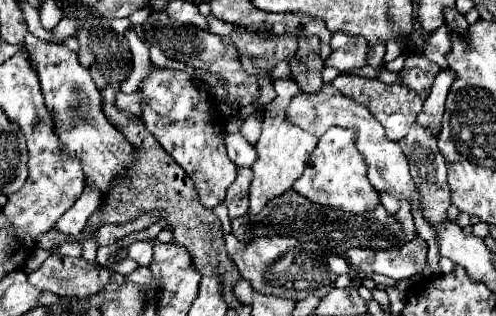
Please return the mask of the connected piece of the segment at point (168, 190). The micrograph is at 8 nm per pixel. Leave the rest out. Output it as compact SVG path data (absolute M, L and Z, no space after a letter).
M135 117L131 119L131 123L117 125L117 129L123 131L131 145L139 147L137 163L133 163L127 173L117 177L117 181L109 189L109 195L91 215L85 231L89 227L99 227L105 223L127 223L145 211L159 213L173 229L173 243L181 243L181 247L185 247L193 255L197 271L201 275L221 275L221 279L225 279L225 299L235 299L231 285L235 285L241 275L225 251L225 237L217 215L199 203L197 189L189 175L181 171L177 163L173 163L173 157L167 155L167 151L157 143L157 139L153 139L153 135L149 135L149 131L145 131L145 125L141 121L135 121Z

